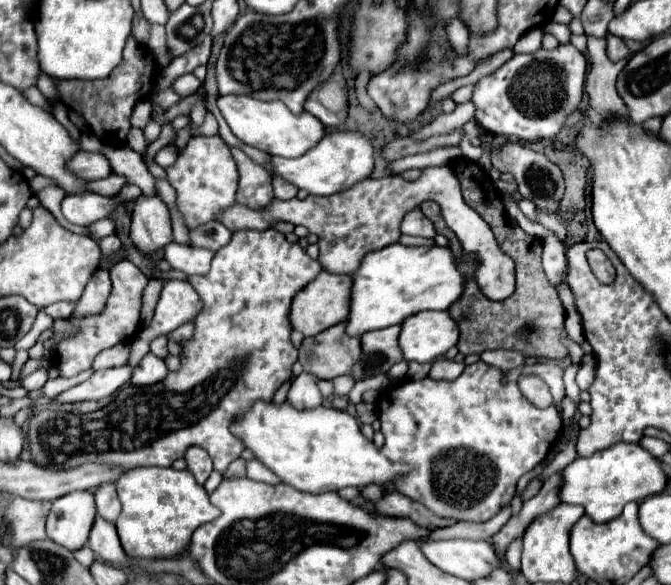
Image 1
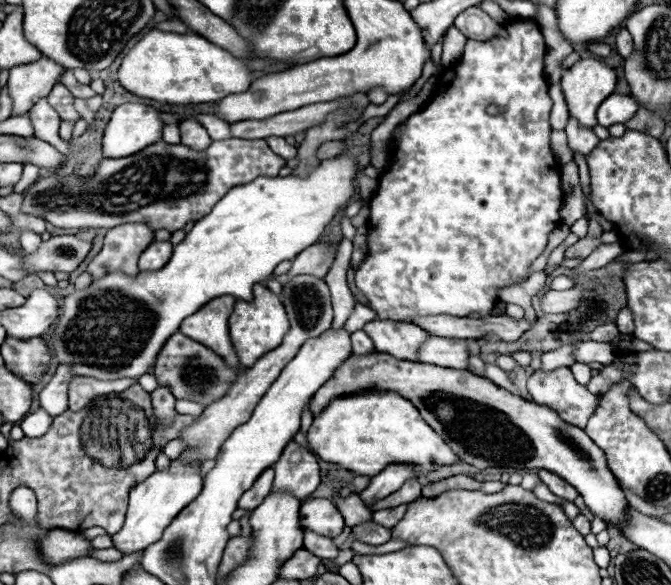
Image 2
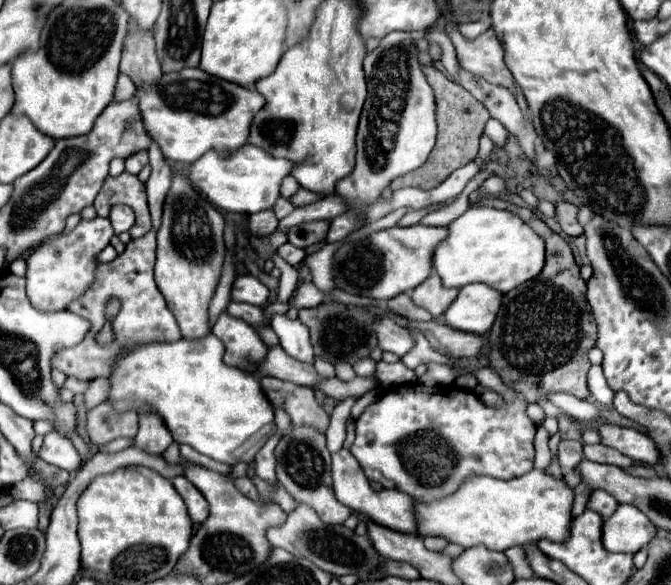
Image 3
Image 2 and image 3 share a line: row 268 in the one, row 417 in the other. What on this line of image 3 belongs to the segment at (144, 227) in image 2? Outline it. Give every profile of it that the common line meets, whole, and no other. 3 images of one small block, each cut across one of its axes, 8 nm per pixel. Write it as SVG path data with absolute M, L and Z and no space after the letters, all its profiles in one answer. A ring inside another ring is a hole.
M102 402L90 410L86 430L96 446L104 446L116 438L134 438L138 432L138 414L134 410L128 414L116 414L108 402Z

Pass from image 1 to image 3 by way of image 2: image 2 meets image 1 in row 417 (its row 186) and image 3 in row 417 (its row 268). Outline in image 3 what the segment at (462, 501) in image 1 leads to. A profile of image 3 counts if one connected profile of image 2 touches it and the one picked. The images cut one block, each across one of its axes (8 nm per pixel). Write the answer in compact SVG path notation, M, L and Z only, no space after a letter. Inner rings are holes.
M404 384L384 392L356 420L356 438L350 446L352 456L360 462L364 474L380 484L404 490L414 500L432 502L458 490L460 482L470 476L492 476L500 480L518 478L532 470L536 426L526 416L526 400L522 394L512 404L490 408L482 404L474 392L442 390L422 384Z

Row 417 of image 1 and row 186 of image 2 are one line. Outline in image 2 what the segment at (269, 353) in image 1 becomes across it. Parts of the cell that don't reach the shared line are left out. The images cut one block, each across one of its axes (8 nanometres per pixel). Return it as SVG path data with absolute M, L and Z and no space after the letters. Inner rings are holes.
M232 138L212 142L206 150L192 150L186 148L184 144L156 142L126 158L104 158L96 176L88 180L78 176L62 176L58 172L42 176L36 184L32 184L26 190L22 212L42 216L44 220L58 228L114 228L126 222L144 220L146 224L152 224L152 228L156 230L166 228L170 232L176 232L184 228L188 222L206 216L214 208L214 204L222 196L226 196L226 192L232 190L234 186L248 184L258 176L278 176L280 168L284 166L286 162L268 148L266 140Z

